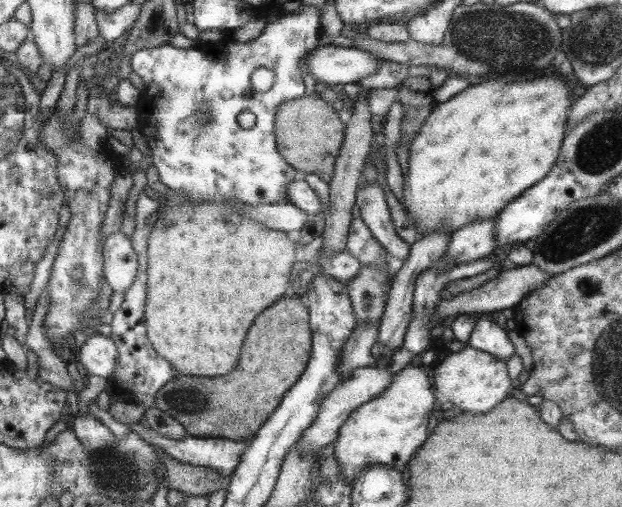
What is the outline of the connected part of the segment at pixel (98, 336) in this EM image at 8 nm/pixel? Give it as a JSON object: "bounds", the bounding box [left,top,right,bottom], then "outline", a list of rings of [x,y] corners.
{"bounds":[78,330,116,377],"outline":[[[105,330],[95,331],[87,339],[81,339],[78,360],[88,376],[109,377],[115,366],[116,356],[115,345]]]}

